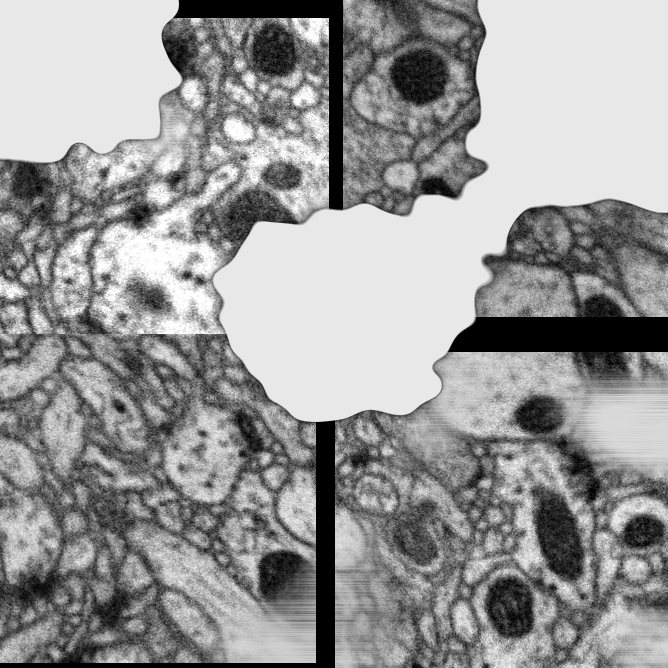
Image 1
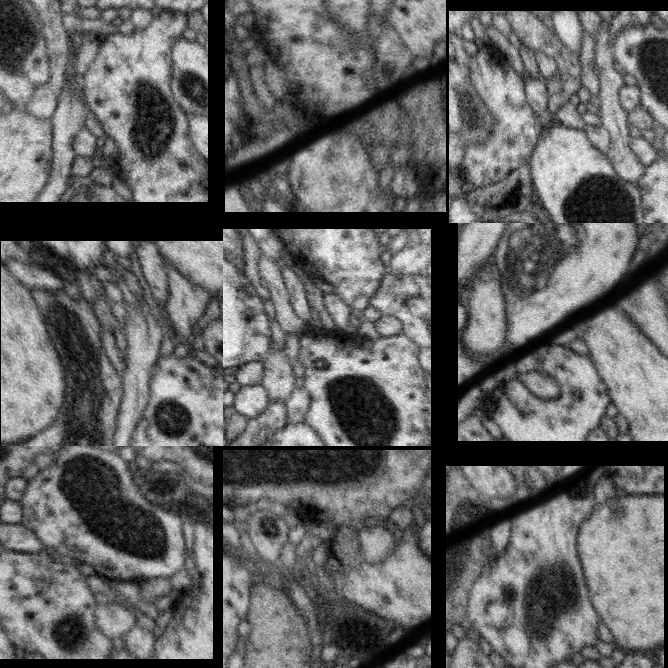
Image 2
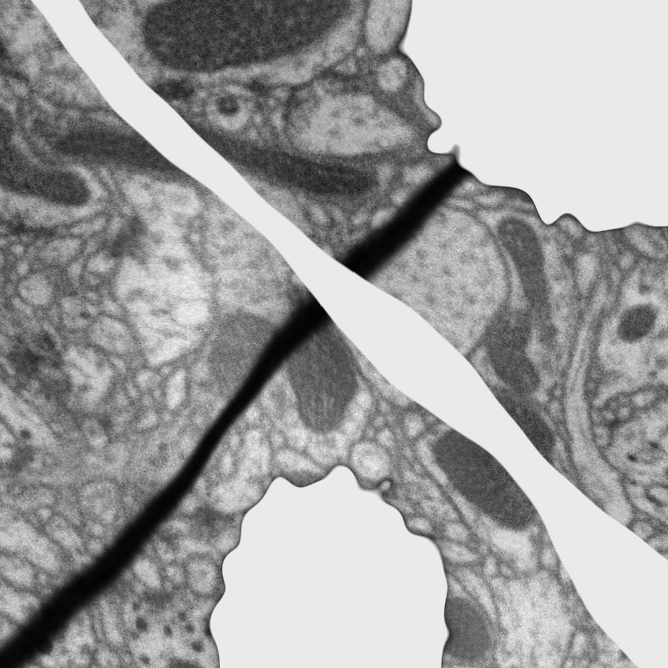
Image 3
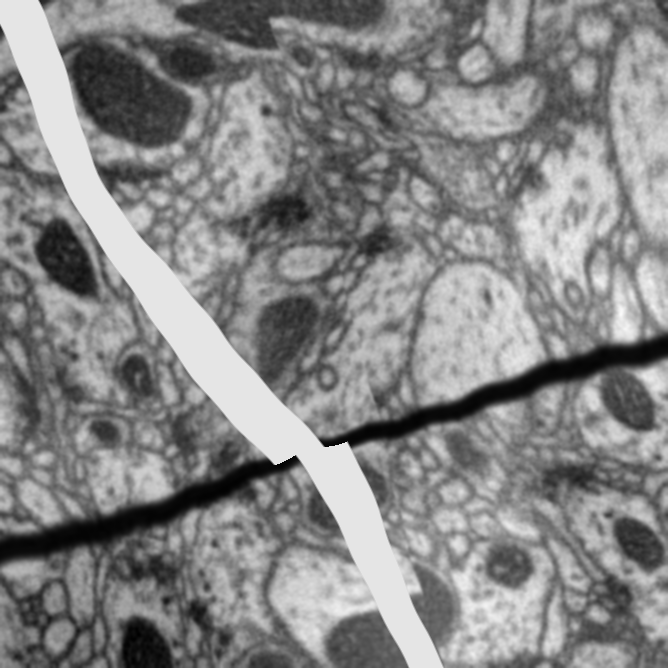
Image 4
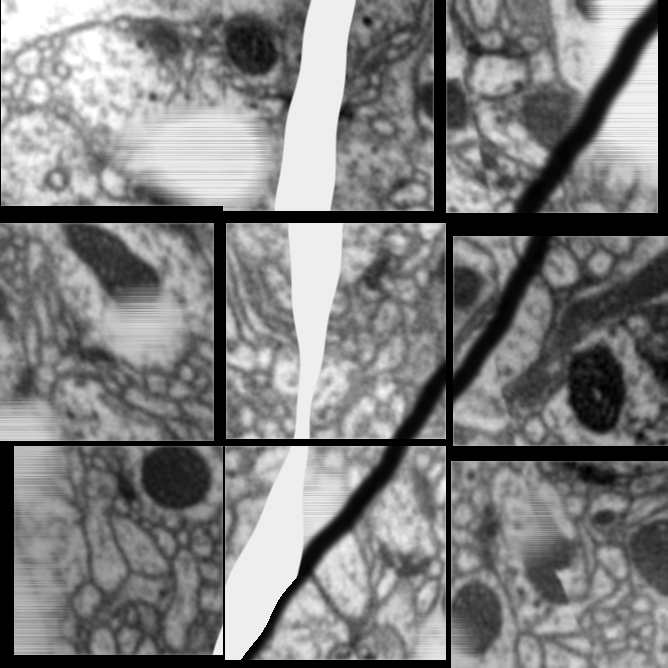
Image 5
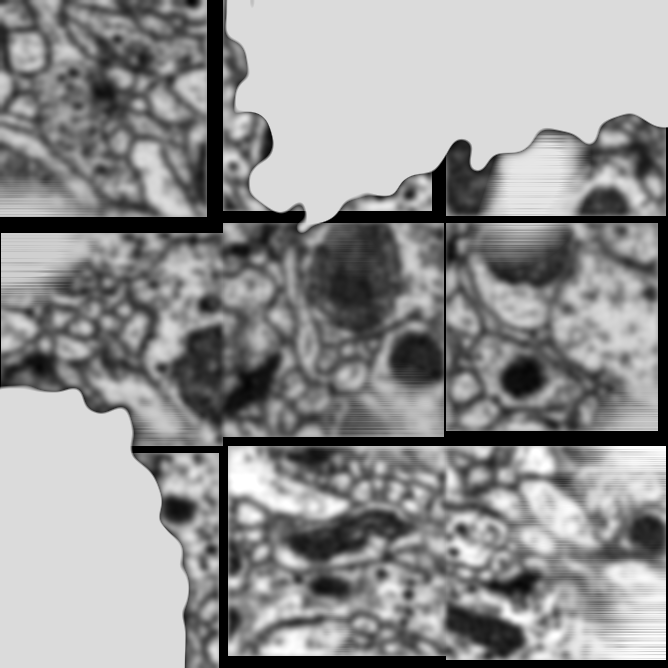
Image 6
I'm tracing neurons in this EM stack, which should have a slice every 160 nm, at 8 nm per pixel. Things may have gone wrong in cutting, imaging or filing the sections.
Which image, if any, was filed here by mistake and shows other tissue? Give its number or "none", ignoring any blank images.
6

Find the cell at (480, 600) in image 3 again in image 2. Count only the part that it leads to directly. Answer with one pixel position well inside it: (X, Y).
(612, 117)

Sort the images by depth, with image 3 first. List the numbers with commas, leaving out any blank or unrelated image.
3, 2, 4, 5, 1

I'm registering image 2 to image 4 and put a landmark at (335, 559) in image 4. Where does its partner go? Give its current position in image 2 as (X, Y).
(571, 122)

